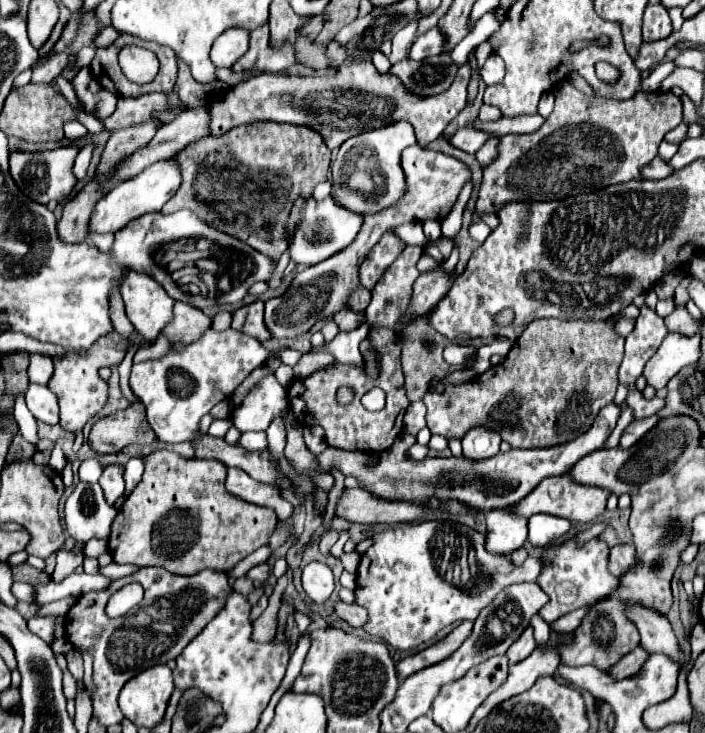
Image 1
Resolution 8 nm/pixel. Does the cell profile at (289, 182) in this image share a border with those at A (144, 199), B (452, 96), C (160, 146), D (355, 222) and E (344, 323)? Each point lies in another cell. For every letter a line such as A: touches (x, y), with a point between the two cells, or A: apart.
A: touches (179, 184)
B: touches (278, 122)
C: touches (190, 144)
D: touches (290, 218)
E: apart

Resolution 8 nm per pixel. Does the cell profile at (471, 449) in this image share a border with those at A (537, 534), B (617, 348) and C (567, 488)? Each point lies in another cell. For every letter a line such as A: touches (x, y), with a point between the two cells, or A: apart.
A: apart
B: touches (485, 427)
C: apart

